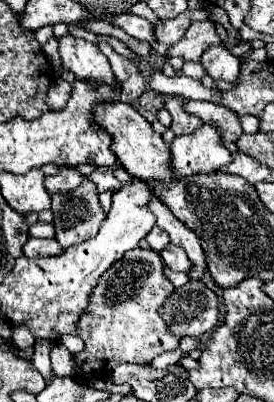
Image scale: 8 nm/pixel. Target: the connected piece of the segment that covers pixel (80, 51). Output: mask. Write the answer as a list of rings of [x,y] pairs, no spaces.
[[[69,33],[59,37],[57,43],[59,43],[59,55],[63,61],[63,67],[75,73],[77,79],[115,83],[111,65],[95,43],[81,37],[73,37]]]

